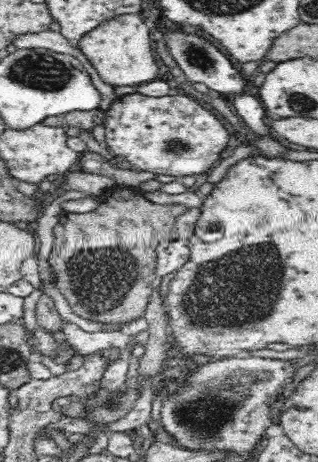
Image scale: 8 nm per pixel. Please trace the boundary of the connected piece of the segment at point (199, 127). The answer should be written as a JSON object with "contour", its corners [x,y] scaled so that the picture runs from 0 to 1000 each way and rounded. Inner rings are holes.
{"contour":[[[566,199],[560,206],[519,206],[509,210],[472,210],[472,206],[453,206],[440,201],[403,203],[374,210],[352,223],[346,236],[330,249],[330,310],[333,318],[346,325],[346,331],[365,342],[365,346],[390,346],[409,353],[409,368],[421,370],[462,370],[478,372],[516,387],[550,387],[579,381],[610,381],[645,374],[654,366],[670,364],[695,346],[692,331],[714,316],[717,286],[704,273],[692,266],[692,260],[642,232],[629,229],[604,208],[585,206],[579,199]]]}

